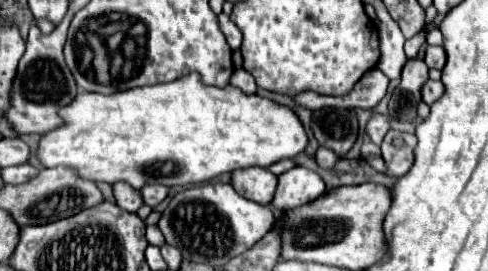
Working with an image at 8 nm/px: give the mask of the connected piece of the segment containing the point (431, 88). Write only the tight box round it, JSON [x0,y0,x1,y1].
[423,81,443,105]

